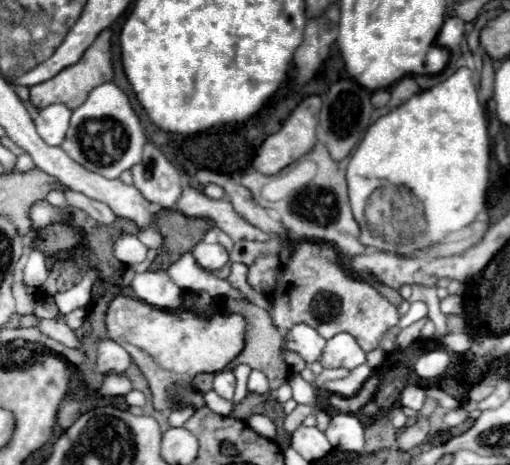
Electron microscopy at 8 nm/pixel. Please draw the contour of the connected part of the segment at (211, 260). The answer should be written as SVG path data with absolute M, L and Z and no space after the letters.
M198 243L192 249L192 255L208 271L220 271L228 263L228 251L222 245L218 245L218 243L214 243L214 245Z

